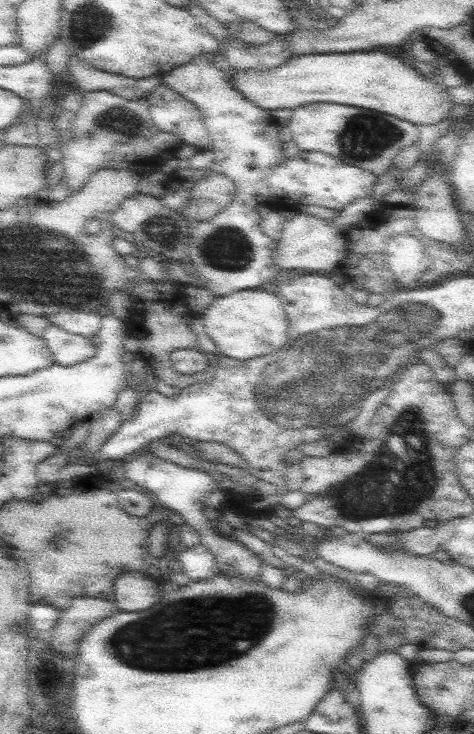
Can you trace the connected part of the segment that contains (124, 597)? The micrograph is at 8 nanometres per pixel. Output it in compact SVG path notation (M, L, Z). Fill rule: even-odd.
M126 572L114 586L116 604L124 612L140 612L156 604L162 598L162 588L156 580L140 572Z

